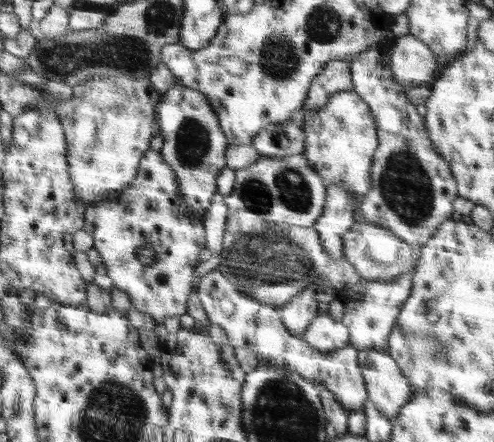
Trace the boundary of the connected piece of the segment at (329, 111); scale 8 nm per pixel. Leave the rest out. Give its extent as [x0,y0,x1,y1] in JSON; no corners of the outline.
[297,90,378,226]

